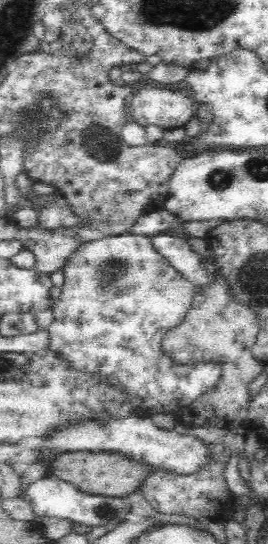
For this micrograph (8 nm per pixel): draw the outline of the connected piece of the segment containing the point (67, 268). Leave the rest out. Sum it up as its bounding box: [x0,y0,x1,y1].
[45,233,222,416]

